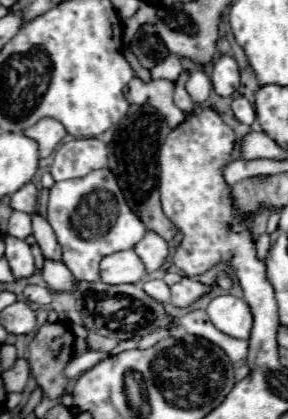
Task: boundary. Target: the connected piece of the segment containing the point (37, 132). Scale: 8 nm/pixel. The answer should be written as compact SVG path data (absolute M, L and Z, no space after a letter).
M41 118L37 124L27 128L23 134L33 138L39 144L41 158L47 158L55 150L55 146L63 140L63 136L67 132L55 118Z

